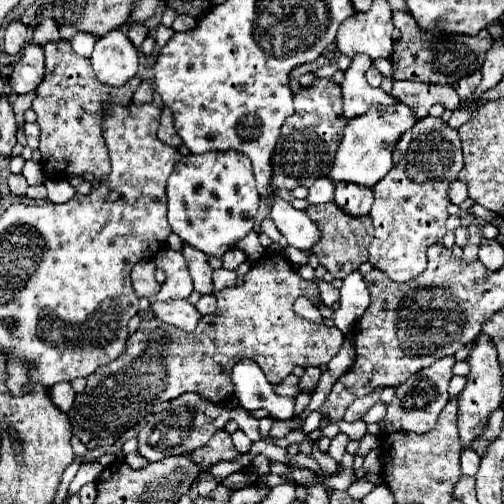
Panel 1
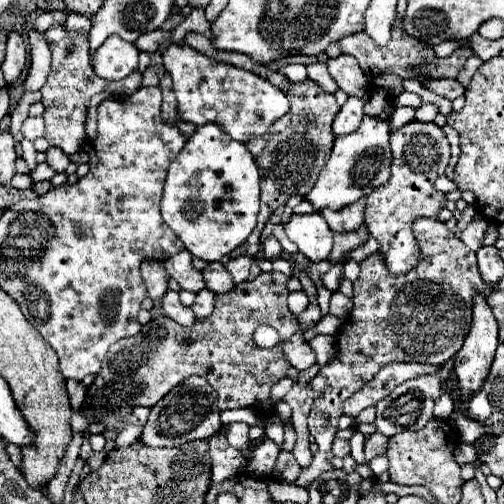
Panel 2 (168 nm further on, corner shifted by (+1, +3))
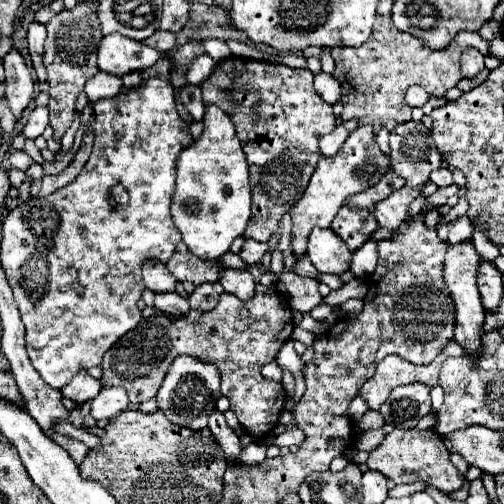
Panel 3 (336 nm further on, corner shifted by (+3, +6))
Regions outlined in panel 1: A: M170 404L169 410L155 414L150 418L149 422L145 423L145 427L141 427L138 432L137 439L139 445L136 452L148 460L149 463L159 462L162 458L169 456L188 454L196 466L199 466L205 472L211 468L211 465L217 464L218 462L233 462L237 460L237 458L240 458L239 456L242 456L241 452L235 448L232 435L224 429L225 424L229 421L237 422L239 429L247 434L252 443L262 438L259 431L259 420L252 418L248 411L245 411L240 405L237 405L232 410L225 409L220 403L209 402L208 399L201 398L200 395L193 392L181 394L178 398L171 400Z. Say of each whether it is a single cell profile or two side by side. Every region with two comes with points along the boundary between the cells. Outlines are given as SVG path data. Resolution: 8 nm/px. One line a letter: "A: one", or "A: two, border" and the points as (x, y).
A: two, border (223, 428), (219, 429), (203, 445), (194, 449), (189, 454)

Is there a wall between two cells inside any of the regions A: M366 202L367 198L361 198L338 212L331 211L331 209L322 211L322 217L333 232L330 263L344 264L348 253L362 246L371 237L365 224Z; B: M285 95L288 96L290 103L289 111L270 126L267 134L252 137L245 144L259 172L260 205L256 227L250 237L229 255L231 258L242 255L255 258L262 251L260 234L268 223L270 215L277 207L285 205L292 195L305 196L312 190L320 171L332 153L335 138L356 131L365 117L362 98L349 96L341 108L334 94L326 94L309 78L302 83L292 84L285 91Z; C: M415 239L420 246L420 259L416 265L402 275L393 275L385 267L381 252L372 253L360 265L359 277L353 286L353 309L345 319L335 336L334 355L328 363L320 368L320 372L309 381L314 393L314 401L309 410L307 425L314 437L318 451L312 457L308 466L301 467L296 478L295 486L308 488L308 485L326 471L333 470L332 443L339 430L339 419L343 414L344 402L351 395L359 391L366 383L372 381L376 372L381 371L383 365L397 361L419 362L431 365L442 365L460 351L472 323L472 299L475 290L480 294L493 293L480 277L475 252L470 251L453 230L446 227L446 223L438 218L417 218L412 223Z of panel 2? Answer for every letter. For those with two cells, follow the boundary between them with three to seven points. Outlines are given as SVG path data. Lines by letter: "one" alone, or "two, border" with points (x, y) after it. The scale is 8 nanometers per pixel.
A: two, border (364, 224), (362, 223), (354, 230), (333, 232)
B: two, border (341, 108), (335, 114), (331, 124), (331, 133), (334, 138)
C: one

